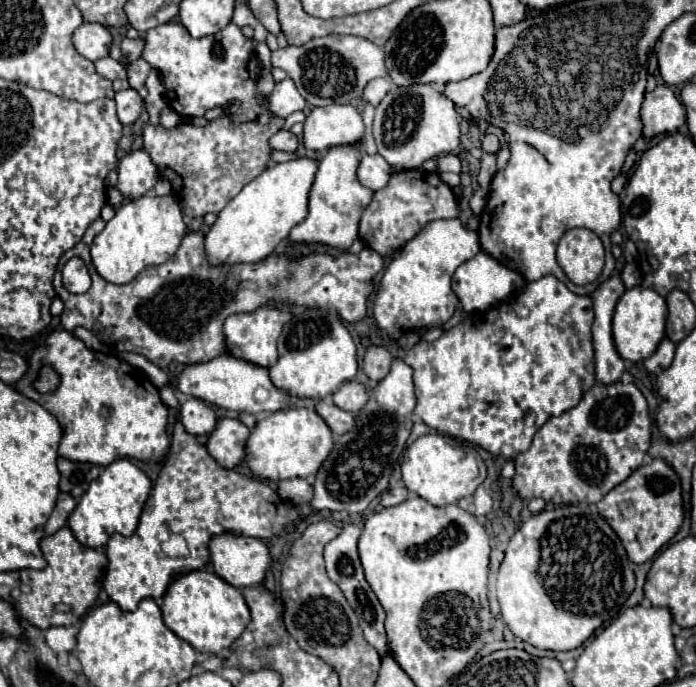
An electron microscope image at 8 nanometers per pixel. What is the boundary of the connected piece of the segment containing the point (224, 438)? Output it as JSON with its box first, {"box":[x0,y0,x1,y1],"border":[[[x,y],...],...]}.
{"box":[206,419,250,469],"border":[[[218,419],[218,429],[208,435],[206,449],[226,469],[234,469],[244,459],[244,441],[250,429],[238,419]]]}

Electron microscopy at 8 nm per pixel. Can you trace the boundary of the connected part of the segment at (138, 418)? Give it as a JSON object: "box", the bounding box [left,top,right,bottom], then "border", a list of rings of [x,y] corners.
{"box":[14,331,170,465],"border":[[[54,331],[46,347],[34,351],[28,361],[28,371],[14,385],[22,395],[40,403],[40,393],[34,391],[30,375],[42,365],[52,365],[60,377],[60,387],[44,395],[42,407],[48,409],[62,427],[58,453],[70,461],[86,461],[94,465],[110,465],[116,459],[160,459],[170,441],[166,433],[168,407],[162,403],[158,389],[148,381],[146,373],[128,365],[114,355],[104,355],[88,349],[74,333]]]}

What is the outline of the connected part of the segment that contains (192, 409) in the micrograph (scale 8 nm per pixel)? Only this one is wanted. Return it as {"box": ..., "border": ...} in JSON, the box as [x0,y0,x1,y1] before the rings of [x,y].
{"box":[180,399,216,435],"border":[[[188,399],[180,409],[182,425],[190,435],[208,435],[216,427],[216,413],[200,399]]]}

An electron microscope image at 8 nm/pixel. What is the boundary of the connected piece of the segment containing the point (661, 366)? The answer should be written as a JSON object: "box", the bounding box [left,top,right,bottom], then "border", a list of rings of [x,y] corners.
{"box":[644,339,676,373],"border":[[[662,339],[662,343],[658,345],[658,349],[644,361],[644,367],[650,373],[664,371],[672,363],[672,359],[674,359],[674,349],[676,349],[676,345],[670,339]]]}

